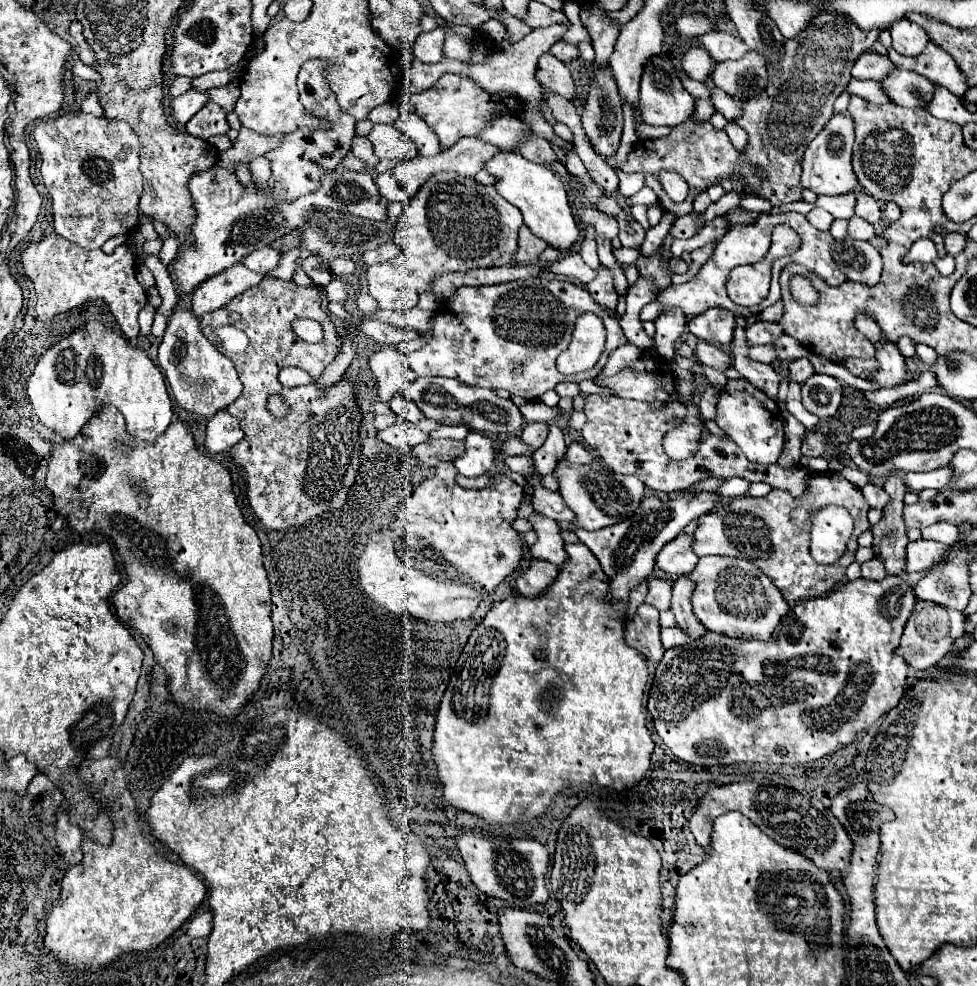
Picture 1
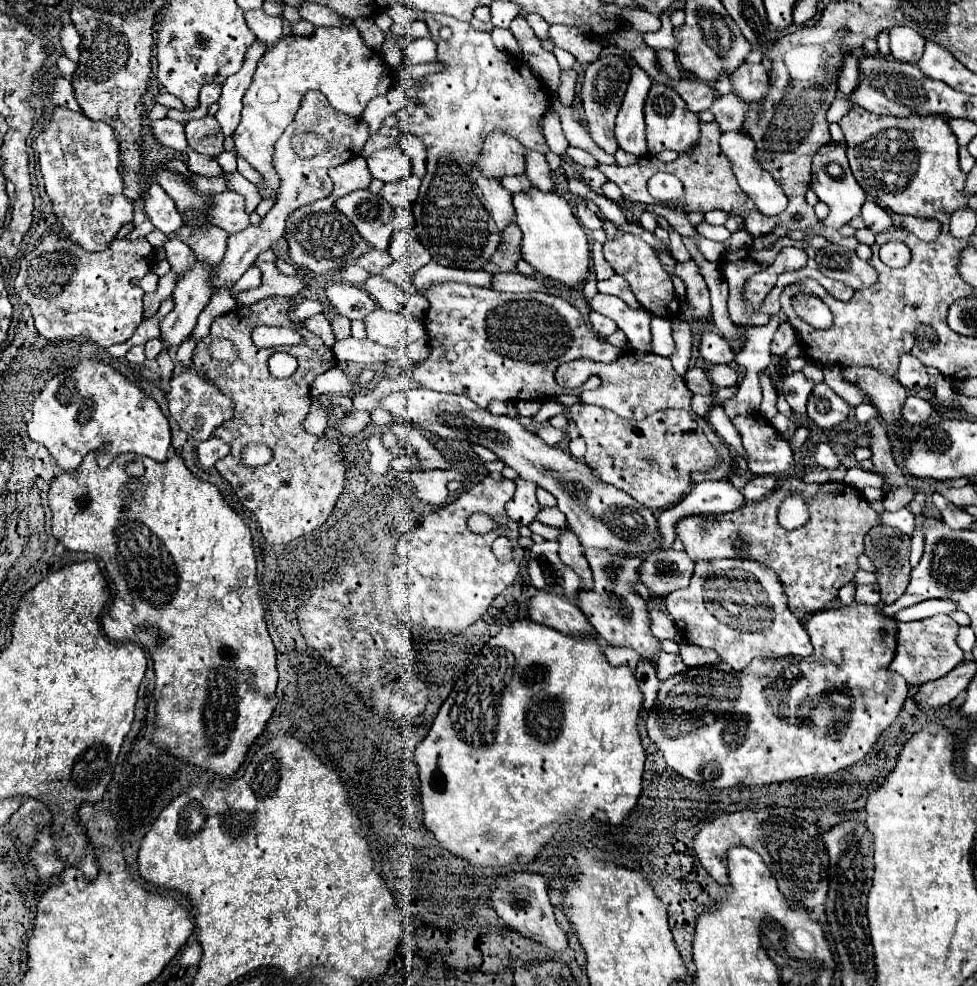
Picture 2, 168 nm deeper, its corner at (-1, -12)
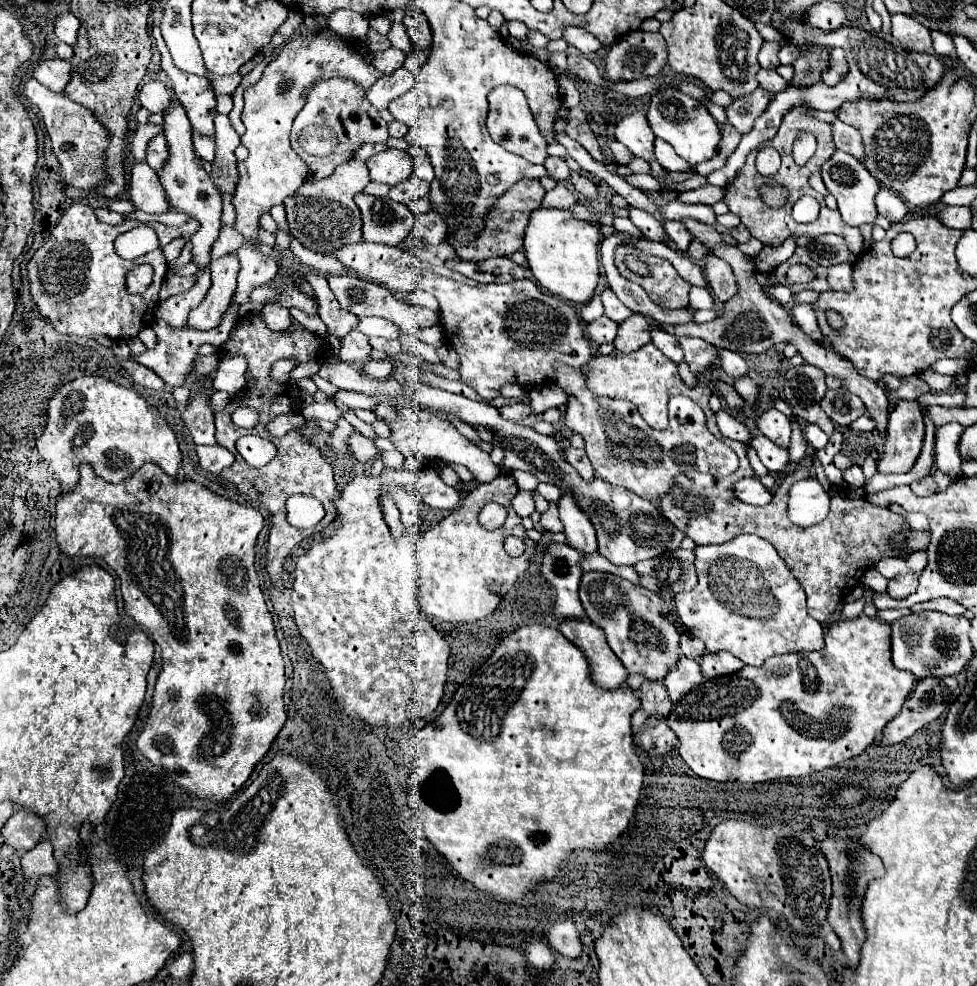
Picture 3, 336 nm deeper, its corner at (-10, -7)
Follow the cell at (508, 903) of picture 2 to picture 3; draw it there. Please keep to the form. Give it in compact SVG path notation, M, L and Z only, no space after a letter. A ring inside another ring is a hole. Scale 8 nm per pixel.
M556 921L548 931L548 943L552 945L552 949L556 949L566 957L574 959L582 955L580 935L572 921Z

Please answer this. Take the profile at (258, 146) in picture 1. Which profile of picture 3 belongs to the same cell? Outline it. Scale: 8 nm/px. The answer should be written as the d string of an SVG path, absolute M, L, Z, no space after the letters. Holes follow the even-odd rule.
M174 97L170 101L170 105L164 109L164 135L166 135L166 145L168 145L168 159L162 167L162 171L158 171L158 179L166 191L168 203L172 211L180 211L190 215L192 219L198 219L202 223L198 235L192 235L190 243L192 243L192 261L200 267L206 269L210 267L210 247L218 237L218 229L220 229L220 217L222 217L222 199L220 193L216 191L210 173L204 169L202 161L198 159L198 155L194 153L194 145L192 145L192 127L188 123L186 111L184 107L178 103L178 99Z

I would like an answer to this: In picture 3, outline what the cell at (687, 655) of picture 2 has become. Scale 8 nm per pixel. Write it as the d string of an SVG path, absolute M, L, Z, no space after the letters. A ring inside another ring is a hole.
M724 651L708 653L708 655L704 655L704 659L700 659L700 669L702 669L704 679L716 679L722 675L732 675L732 673L740 671L742 667L744 667L744 663L740 659L724 653Z

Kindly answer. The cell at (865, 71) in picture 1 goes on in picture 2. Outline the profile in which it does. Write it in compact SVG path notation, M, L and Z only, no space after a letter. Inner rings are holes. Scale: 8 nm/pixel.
M847 56L845 64L843 64L843 72L839 74L839 90L849 96L855 92L857 84L859 84L859 76L861 76L861 70L859 70L859 58L857 56Z

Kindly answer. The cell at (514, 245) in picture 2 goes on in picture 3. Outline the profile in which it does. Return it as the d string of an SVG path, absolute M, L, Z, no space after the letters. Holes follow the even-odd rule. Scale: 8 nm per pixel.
M536 179L518 181L504 195L500 195L496 199L496 203L488 209L488 217L484 219L484 231L472 241L454 241L454 243L450 241L452 249L456 251L456 255L460 259L468 259L468 261L480 261L480 259L488 259L488 257L506 257L514 251L520 251L528 219L530 219L532 211L540 207L544 193L546 193L544 187Z

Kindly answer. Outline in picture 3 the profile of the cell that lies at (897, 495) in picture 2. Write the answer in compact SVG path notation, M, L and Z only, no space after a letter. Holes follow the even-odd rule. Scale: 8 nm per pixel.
M932 475L924 477L922 481L914 481L910 487L912 487L912 491L916 495L932 495L932 493L936 493L936 481L934 481Z

